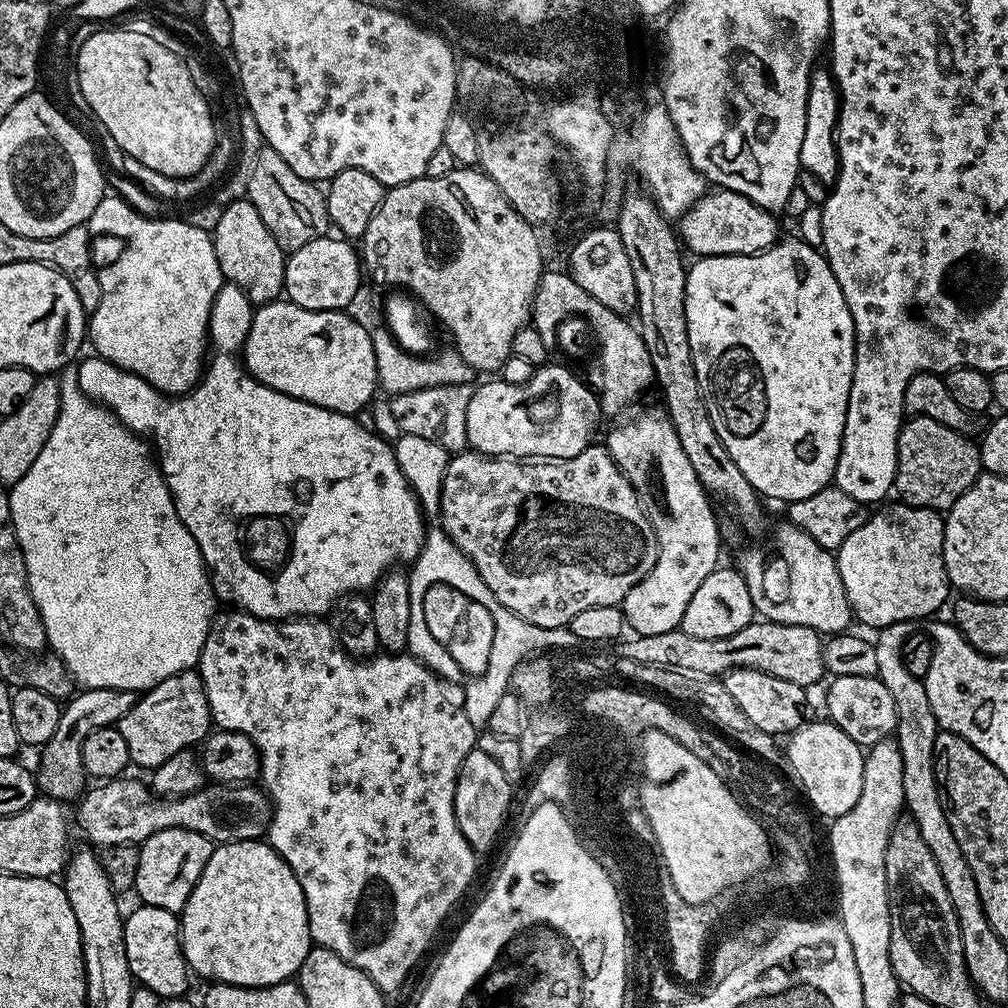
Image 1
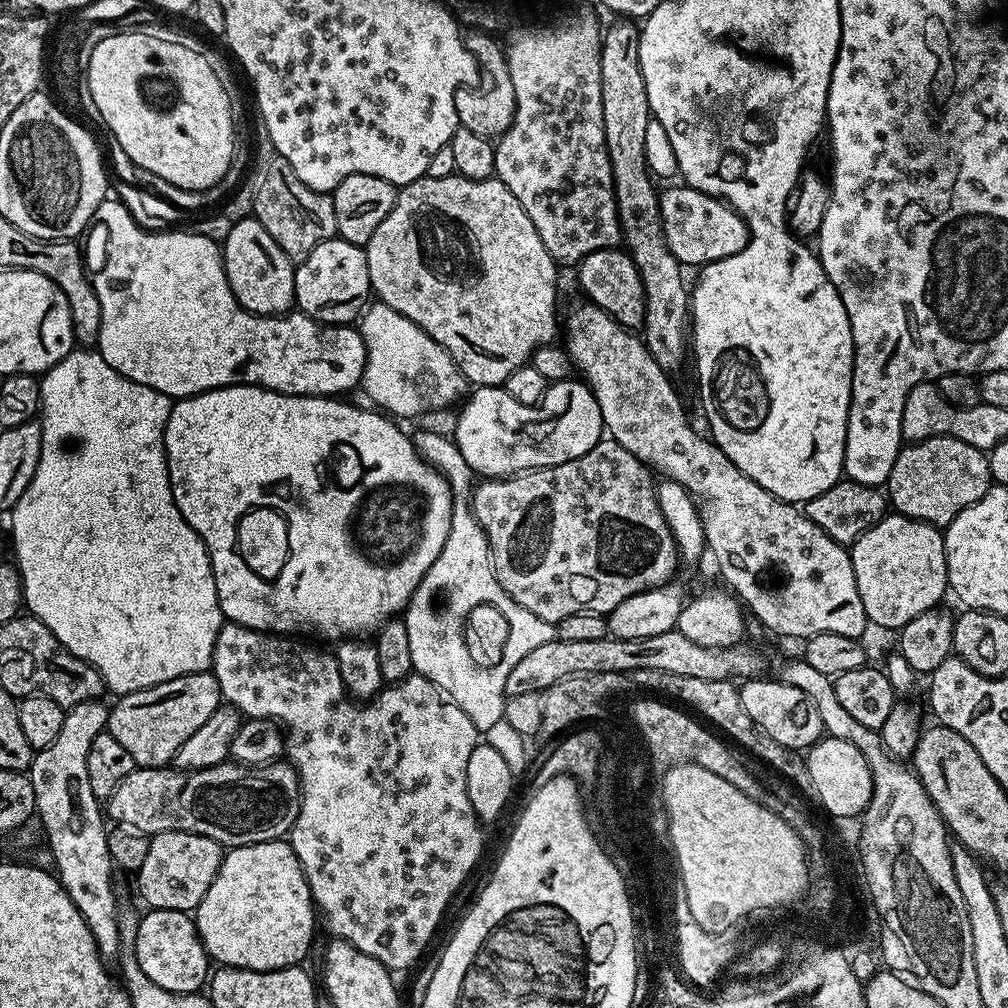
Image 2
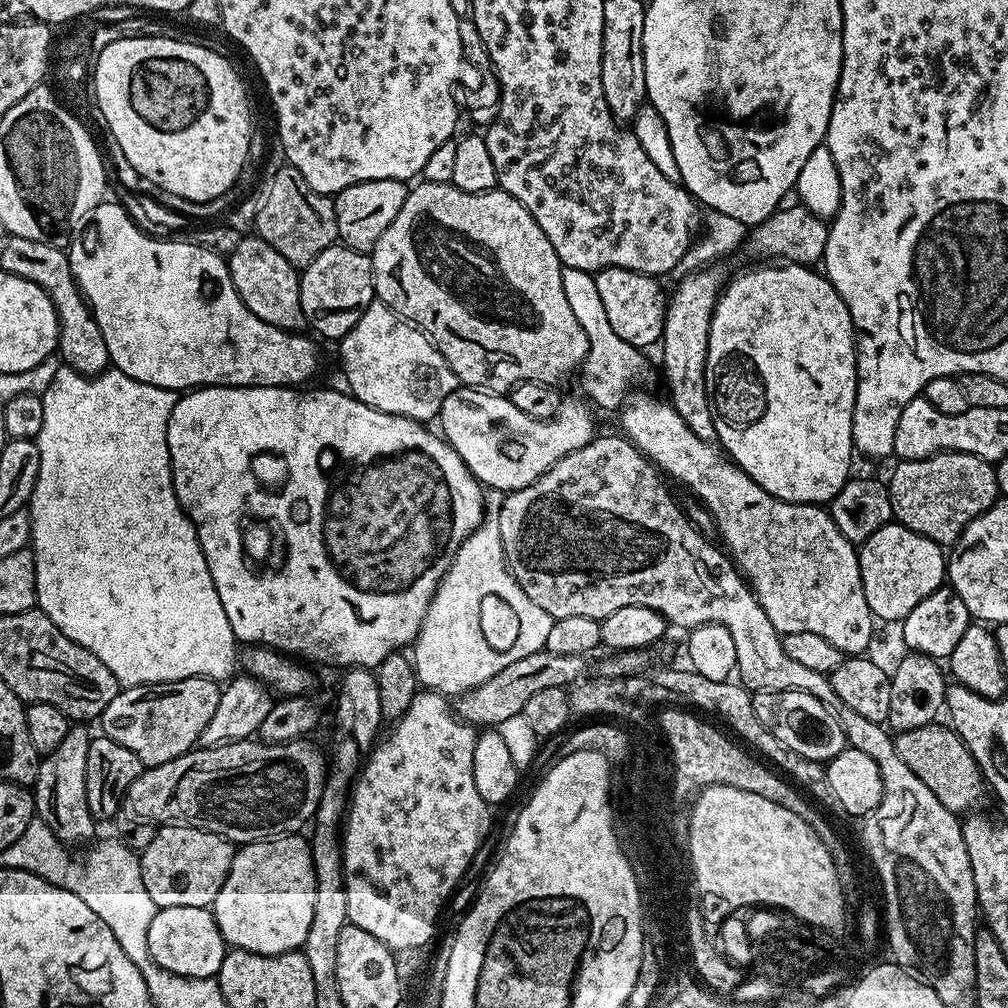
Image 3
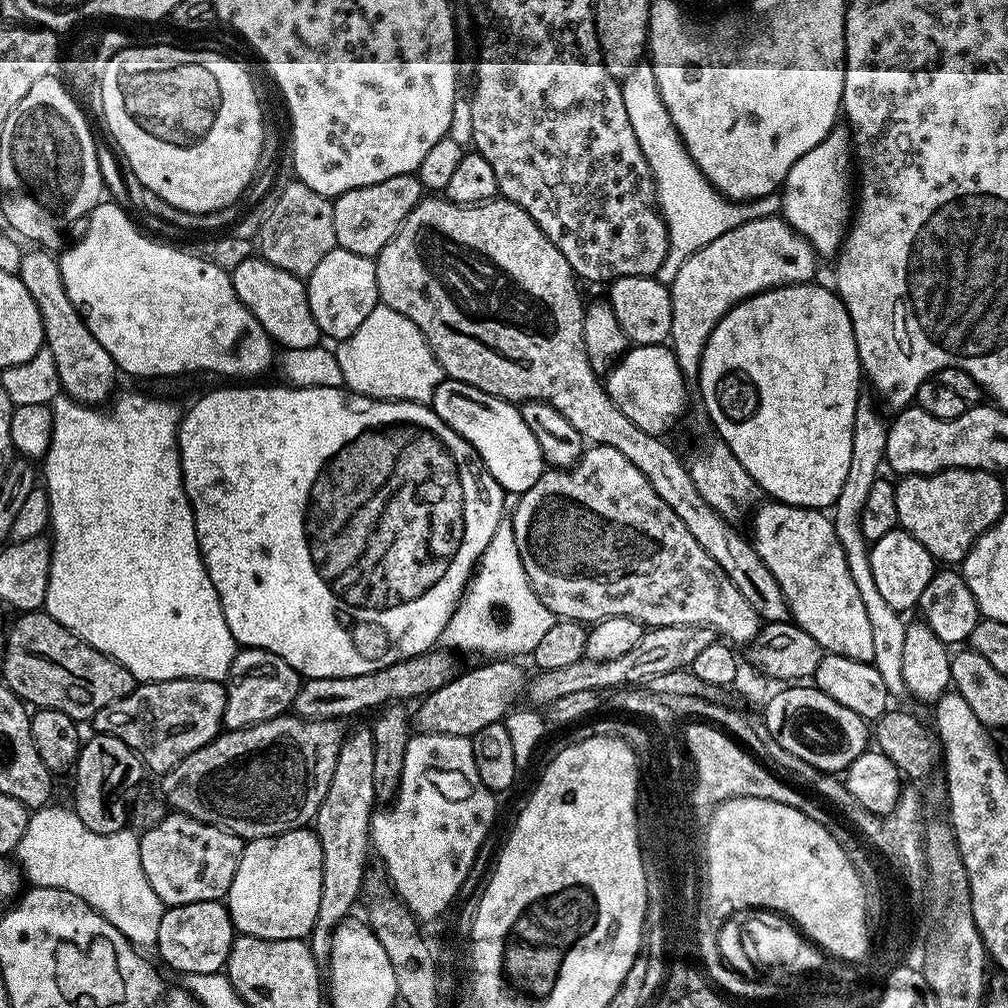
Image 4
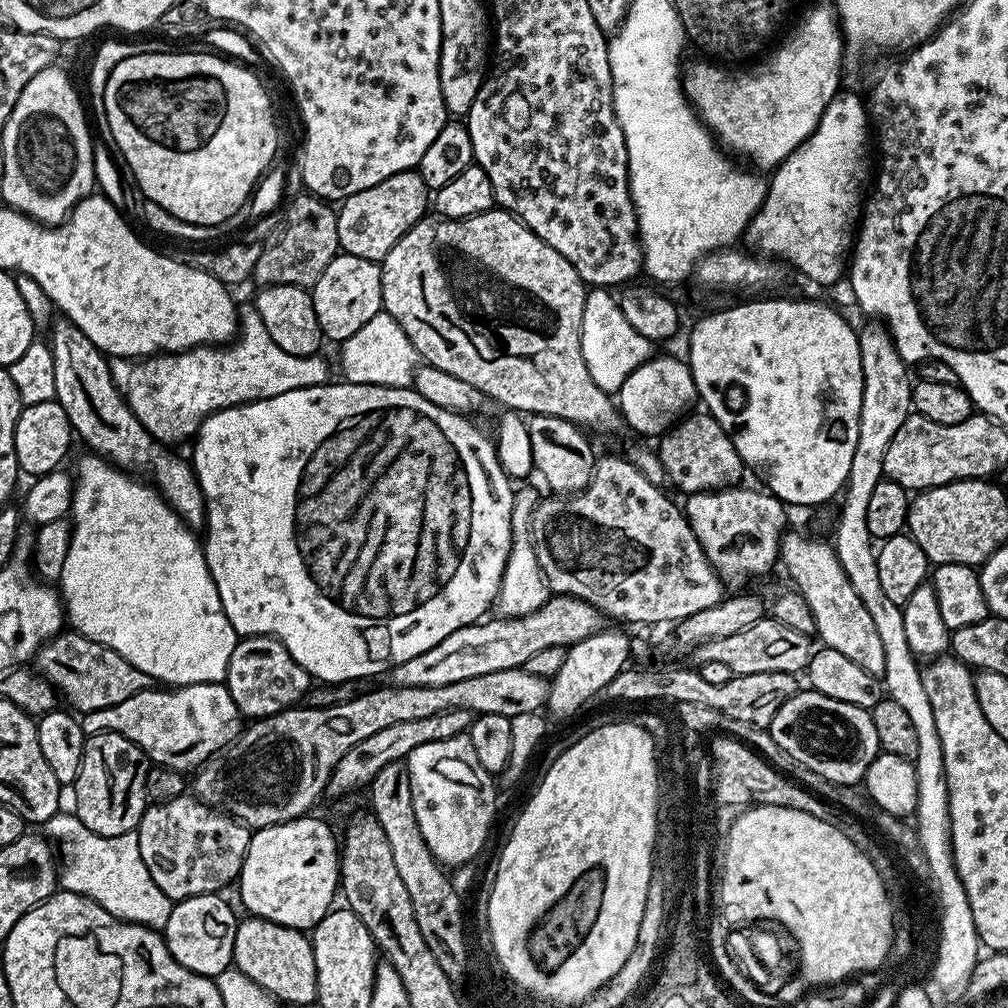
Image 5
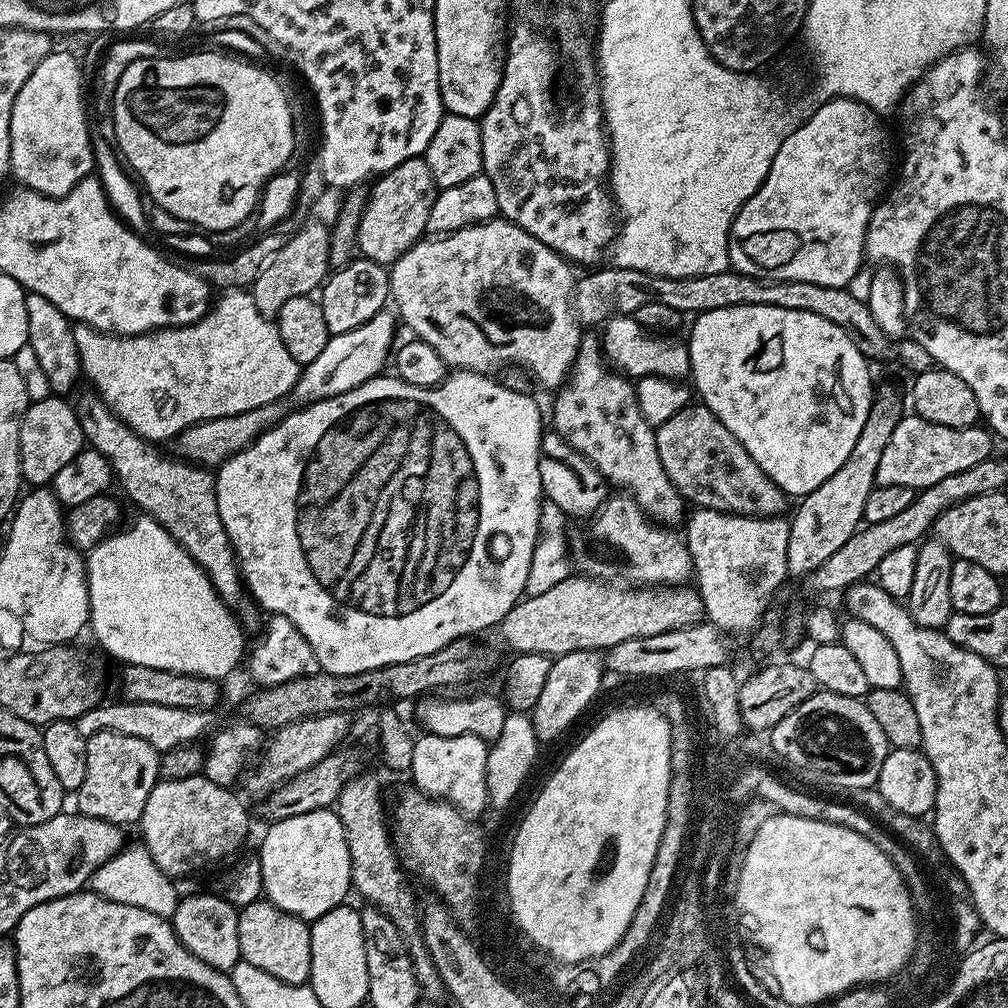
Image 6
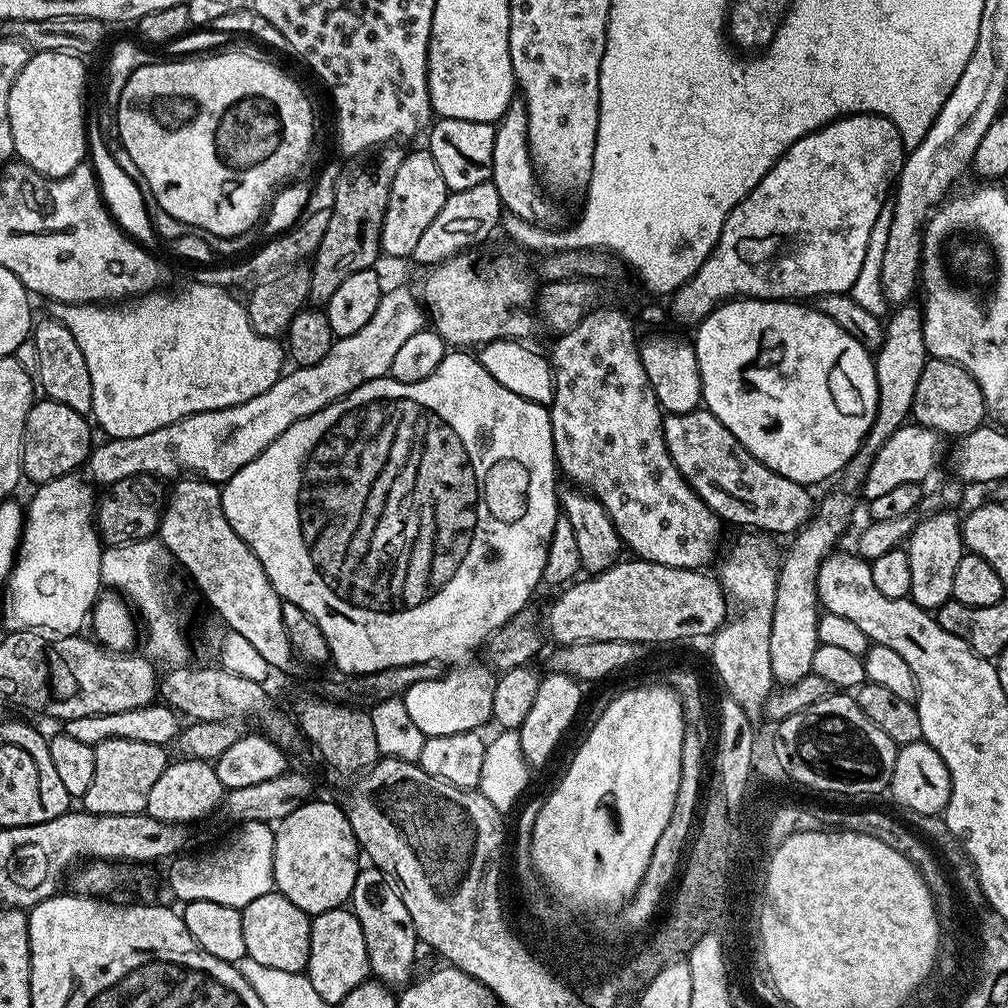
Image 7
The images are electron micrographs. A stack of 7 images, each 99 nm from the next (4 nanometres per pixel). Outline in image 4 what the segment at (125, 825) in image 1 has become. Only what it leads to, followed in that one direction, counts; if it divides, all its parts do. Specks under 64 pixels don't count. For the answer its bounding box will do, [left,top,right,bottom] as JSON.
[163,714,346,842]

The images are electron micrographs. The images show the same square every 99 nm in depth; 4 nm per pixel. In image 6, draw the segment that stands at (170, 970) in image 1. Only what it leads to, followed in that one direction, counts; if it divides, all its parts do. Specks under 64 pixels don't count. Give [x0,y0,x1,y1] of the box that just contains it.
[170,892,241,973]

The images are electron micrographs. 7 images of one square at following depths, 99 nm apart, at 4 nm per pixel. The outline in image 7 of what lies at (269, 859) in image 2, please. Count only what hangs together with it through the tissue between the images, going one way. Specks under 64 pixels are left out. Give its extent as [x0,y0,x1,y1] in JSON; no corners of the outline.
[274,798,358,914]

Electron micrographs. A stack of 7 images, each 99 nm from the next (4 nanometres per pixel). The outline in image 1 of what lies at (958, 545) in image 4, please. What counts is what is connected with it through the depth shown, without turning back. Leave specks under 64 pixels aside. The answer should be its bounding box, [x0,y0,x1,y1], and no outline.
[895,416,982,508]

